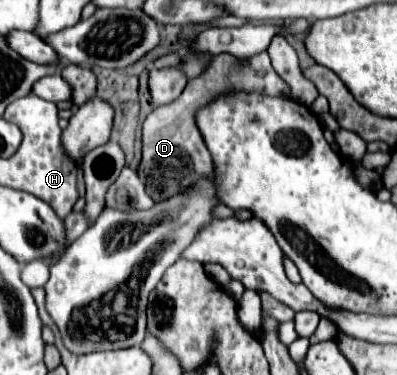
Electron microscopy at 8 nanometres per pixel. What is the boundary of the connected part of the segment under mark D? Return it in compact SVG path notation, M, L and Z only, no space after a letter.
M267 52L251 56L247 66L241 66L239 60L229 54L219 54L213 60L207 54L183 54L183 58L185 64L181 68L187 74L187 78L199 76L205 66L207 72L203 72L203 76L195 80L189 80L183 94L177 100L165 106L157 106L145 118L141 132L141 162L137 166L137 176L143 180L147 194L155 202L167 200L167 196L175 196L175 192L181 192L183 188L187 188L187 184L195 184L195 180L201 180L203 176L213 176L211 154L203 138L199 136L199 130L195 128L195 112L199 106L209 104L215 98L215 94L223 94L229 90L263 92L269 96L289 96L289 86L273 70Z

